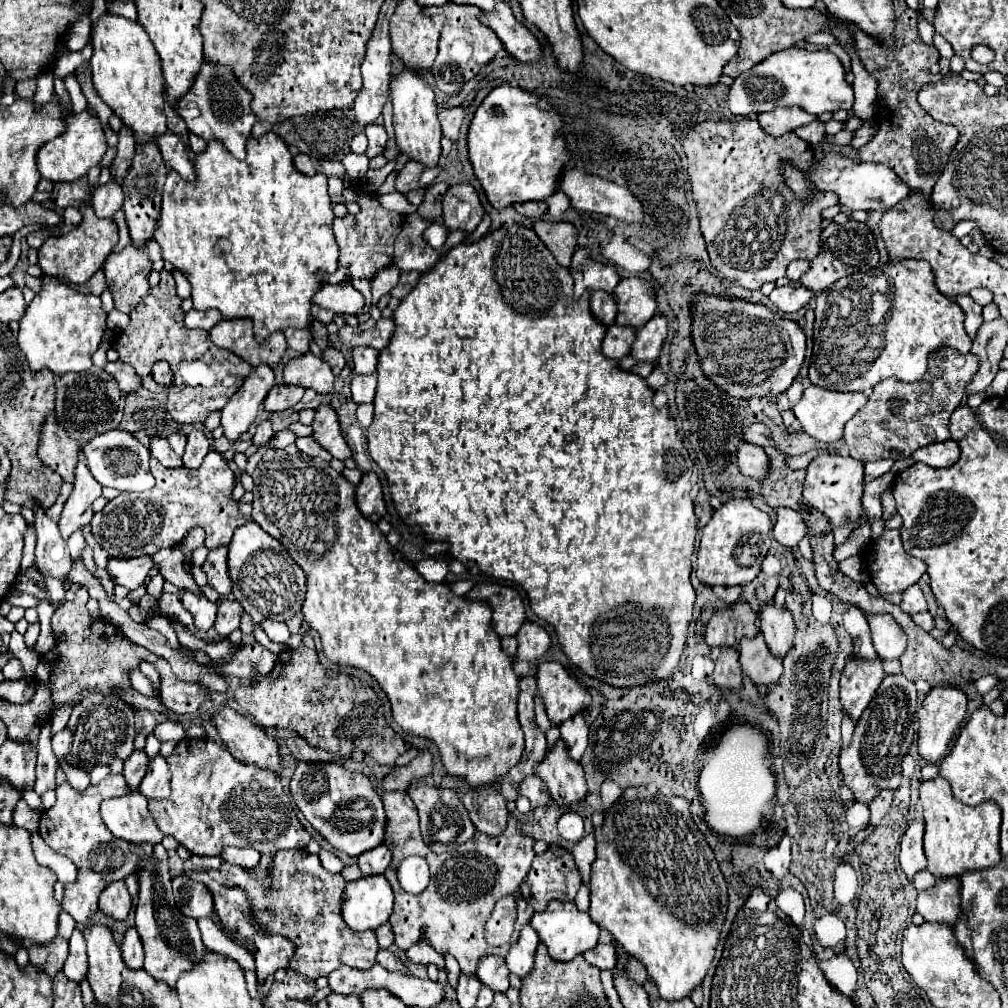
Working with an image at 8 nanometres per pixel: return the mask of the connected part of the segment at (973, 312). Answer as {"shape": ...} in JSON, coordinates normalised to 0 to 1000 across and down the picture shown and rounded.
{"shape":[[[962,293],[948,295],[948,301],[958,311],[958,330],[966,338],[968,330],[970,330],[970,324],[976,320],[976,316],[974,316],[974,303],[970,303]]]}

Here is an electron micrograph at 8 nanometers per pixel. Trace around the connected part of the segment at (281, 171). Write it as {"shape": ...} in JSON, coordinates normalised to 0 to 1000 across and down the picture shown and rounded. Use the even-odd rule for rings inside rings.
{"shape":[[[266,132],[260,134],[256,138],[248,136],[246,138],[246,156],[242,160],[236,160],[234,156],[230,156],[220,144],[218,140],[206,142],[202,152],[196,152],[194,156],[194,174],[196,178],[192,182],[183,180],[177,172],[169,170],[163,189],[161,189],[161,209],[159,209],[159,217],[153,229],[153,237],[157,239],[159,247],[161,247],[161,257],[169,259],[173,263],[175,269],[183,271],[183,275],[188,279],[190,283],[190,300],[192,307],[198,309],[206,309],[206,307],[216,307],[220,311],[222,316],[236,316],[236,314],[248,314],[252,320],[252,334],[256,340],[260,340],[264,334],[268,334],[272,328],[282,328],[286,324],[292,326],[304,326],[308,322],[308,303],[310,303],[310,295],[312,291],[317,287],[317,283],[321,281],[315,275],[315,269],[321,271],[331,271],[335,267],[335,243],[331,237],[331,229],[329,229],[329,221],[331,221],[331,211],[329,211],[329,201],[325,195],[325,178],[321,174],[300,174],[292,168],[290,164],[290,154],[284,146],[284,142],[274,134],[274,132]]]}

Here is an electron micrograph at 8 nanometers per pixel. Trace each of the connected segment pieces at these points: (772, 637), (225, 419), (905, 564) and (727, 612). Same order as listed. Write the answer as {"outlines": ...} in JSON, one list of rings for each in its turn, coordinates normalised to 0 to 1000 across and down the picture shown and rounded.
{"outlines":[[[[760,600],[754,606],[754,618],[756,618],[756,630],[766,646],[768,652],[778,654],[778,650],[784,646],[786,636],[788,636],[788,614],[782,604],[770,602],[770,600]]],[[[258,362],[248,370],[242,382],[220,406],[220,426],[226,438],[236,438],[240,430],[252,420],[266,388],[272,384],[272,368],[266,362]]],[[[877,525],[873,533],[863,539],[859,563],[865,578],[875,590],[897,586],[911,578],[919,566],[919,559],[901,551],[893,537],[891,525]]],[[[728,598],[712,606],[700,620],[700,638],[702,642],[728,642],[732,644],[736,632],[750,630],[750,608],[742,598]]]]}

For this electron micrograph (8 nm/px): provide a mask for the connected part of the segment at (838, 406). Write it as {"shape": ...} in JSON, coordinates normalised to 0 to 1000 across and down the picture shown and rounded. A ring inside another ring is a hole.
{"shape":[[[804,382],[802,386],[798,386],[796,396],[786,404],[790,416],[794,418],[796,426],[817,439],[827,439],[831,436],[835,436],[835,428],[839,418],[843,418],[849,408],[853,404],[857,404],[861,398],[861,394],[857,390],[831,390],[831,388],[821,388],[821,386],[812,386],[808,382]]]}

